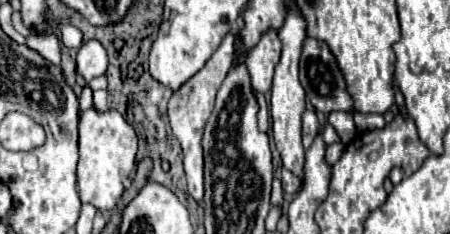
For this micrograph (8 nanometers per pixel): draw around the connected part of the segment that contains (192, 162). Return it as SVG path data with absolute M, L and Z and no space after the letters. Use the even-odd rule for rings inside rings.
M228 32L220 44L220 48L214 52L214 56L206 62L206 66L194 74L180 90L174 92L174 96L168 102L168 118L170 118L170 128L174 132L174 136L180 140L182 150L184 150L184 170L186 170L186 178L188 178L188 194L200 204L204 206L204 160L202 160L202 132L206 126L206 120L212 114L214 108L214 98L218 92L218 86L222 84L222 80L226 78L228 70L232 68L232 60L234 60L234 42L236 42L236 34Z

